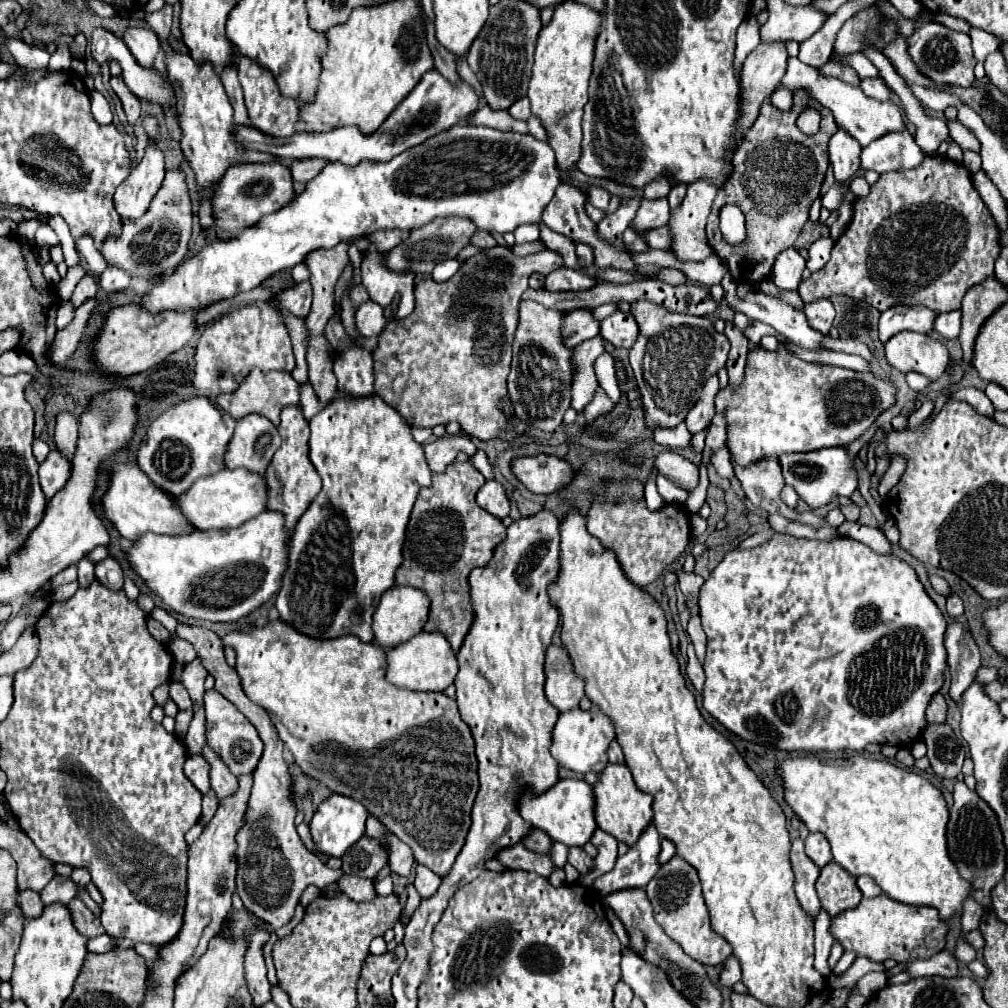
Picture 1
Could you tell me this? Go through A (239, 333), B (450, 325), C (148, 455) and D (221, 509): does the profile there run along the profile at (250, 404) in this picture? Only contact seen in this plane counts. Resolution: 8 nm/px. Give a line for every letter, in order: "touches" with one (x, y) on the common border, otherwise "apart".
A: touches (248, 375)
B: apart
C: touches (225, 411)
D: apart

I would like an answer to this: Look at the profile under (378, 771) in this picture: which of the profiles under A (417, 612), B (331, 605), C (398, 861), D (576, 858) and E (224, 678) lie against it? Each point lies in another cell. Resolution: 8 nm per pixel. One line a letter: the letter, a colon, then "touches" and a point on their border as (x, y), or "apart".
A: touches (379, 645)
B: touches (322, 639)
C: touches (404, 842)
D: apart
E: touches (261, 707)

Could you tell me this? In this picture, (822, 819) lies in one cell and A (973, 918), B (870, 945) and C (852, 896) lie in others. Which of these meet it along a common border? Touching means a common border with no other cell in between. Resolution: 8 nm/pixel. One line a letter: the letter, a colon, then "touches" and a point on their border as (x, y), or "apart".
A: touches (961, 904)
B: touches (916, 904)
C: touches (843, 868)

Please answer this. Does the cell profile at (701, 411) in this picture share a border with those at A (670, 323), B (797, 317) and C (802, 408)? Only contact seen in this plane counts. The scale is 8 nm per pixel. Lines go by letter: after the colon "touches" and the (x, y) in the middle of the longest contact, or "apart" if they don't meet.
A: touches (691, 408)
B: apart
C: touches (713, 401)

